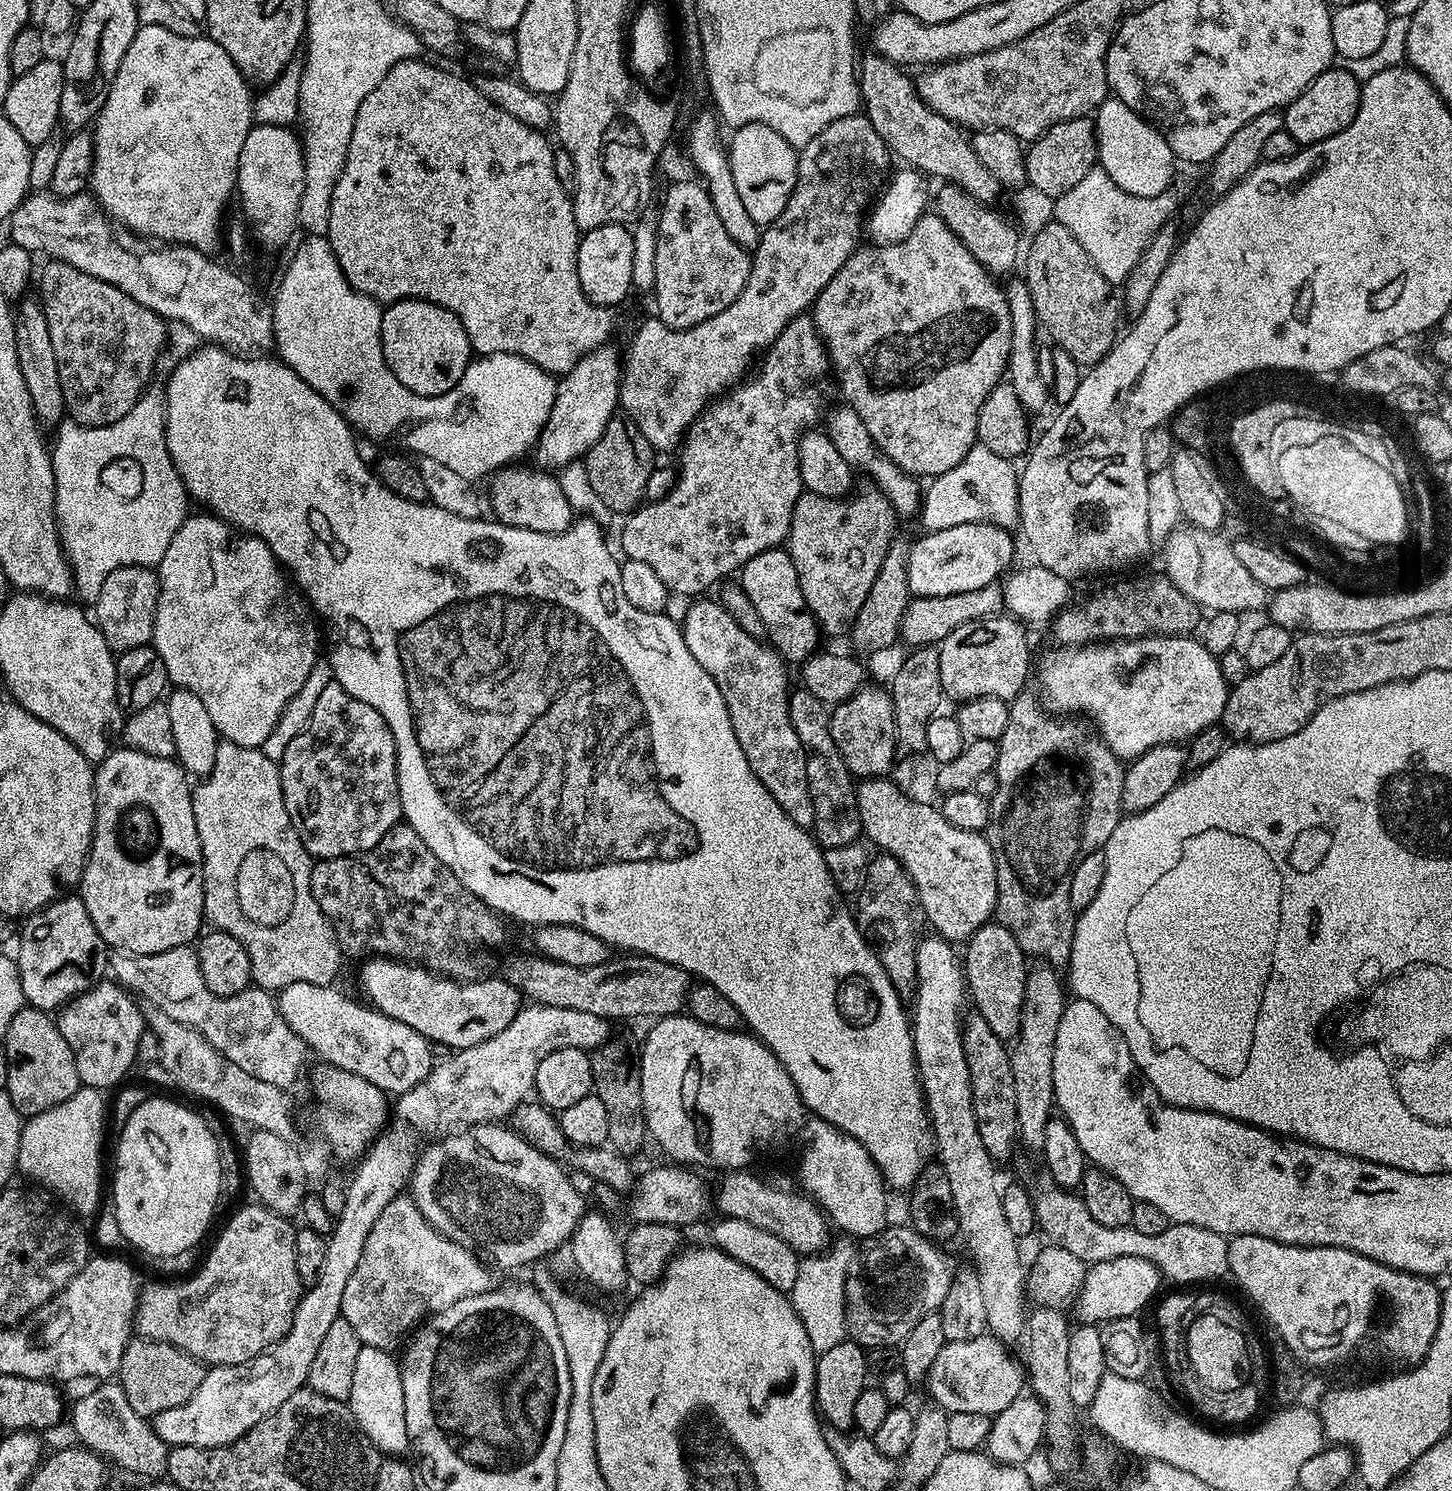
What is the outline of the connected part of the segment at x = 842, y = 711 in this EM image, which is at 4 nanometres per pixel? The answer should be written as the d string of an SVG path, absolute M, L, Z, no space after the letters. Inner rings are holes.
M861 687L849 700L831 709L834 746L842 754L849 772L856 778L884 778L897 762L896 727L892 698L880 688Z

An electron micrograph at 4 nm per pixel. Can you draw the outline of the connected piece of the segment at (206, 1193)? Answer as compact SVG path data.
M153 1095L144 1100L142 1106L130 1114L128 1120L123 1121L120 1127L120 1141L116 1144L116 1177L112 1180L112 1193L110 1199L117 1210L118 1226L124 1235L125 1241L133 1244L140 1252L145 1252L148 1256L180 1256L183 1252L188 1252L204 1236L204 1231L212 1224L212 1215L216 1212L216 1203L222 1200L220 1193L220 1148L215 1141L214 1134L207 1129L206 1122L203 1121L199 1111L187 1108L184 1104L179 1104L176 1100L163 1100L162 1097Z

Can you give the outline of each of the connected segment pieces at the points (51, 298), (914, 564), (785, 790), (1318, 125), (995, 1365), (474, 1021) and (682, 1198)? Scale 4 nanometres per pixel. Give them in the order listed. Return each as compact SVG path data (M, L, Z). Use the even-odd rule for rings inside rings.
M52 260L45 264L48 265L45 266L44 273L41 276L39 273L38 276L38 284L40 280L38 299L44 305L46 326L50 326L50 343L54 346L54 358L58 358L58 378L62 382L62 398L64 399L67 415L70 417L71 423L81 424L87 428L110 426L114 422L118 422L118 418L126 418L126 414L130 414L130 410L134 410L134 406L139 402L140 397L144 395L146 391L144 383L151 378L152 371L156 368L156 359L159 358L160 351L164 348L164 339L168 336L169 325L163 316L138 302L134 302L134 298L130 298L130 294L126 294L118 286L114 286L110 282L102 282L90 274L82 274L82 270L78 270L61 260Z
M983 522L950 526L950 530L924 534L920 541L912 544L912 553L908 555L909 593L913 597L945 596L997 583L1013 567L1016 544L1012 535L1007 528Z
M708 598L689 603L692 605L682 619L686 646L690 646L690 654L694 654L698 666L718 682L718 690L722 690L730 714L730 726L734 726L738 746L742 746L742 754L746 754L746 762L750 762L750 770L754 770L758 782L774 794L774 802L778 802L798 826L811 829L814 806L806 778L806 754L791 725L788 709L789 669L775 648L763 640L750 638L715 599L704 599Z
M1339 66L1328 68L1318 74L1318 78L1314 78L1314 82L1310 82L1310 86L1306 86L1306 90L1302 90L1302 94L1298 94L1298 98L1294 98L1291 104L1283 109L1283 131L1288 132L1297 145L1307 146L1346 130L1346 126L1350 126L1350 122L1354 122L1358 114L1361 87L1361 81L1356 81L1354 73Z
M989 1332L978 1338L947 1341L941 1353L934 1360L934 1365L928 1371L926 1387L929 1388L933 1403L945 1412L986 1414L994 1417L1006 1410L1014 1398L1023 1393L1026 1386L1026 1370L1023 1363L1008 1352L1005 1341L998 1339Z
M368 958L363 961L364 964L360 968L360 988L364 991L363 999L367 1001L371 1007L375 1008L377 1012L381 1012L382 1014L386 1014L390 1017L391 1020L397 1020L398 1022L406 1022L406 1026L410 1026L410 1030L418 1030L418 1034L422 1034L427 1040L429 1040L433 1045L439 1046L439 1044L445 1044L448 1047L448 1050L459 1050L461 1048L469 1048L470 1046L478 1046L478 1042L486 1042L490 1038L494 1038L494 1034L499 1034L502 1030L506 1030L506 1026L510 1026L510 1022L514 1022L514 1018L516 1015L520 1013L522 1007L522 994L518 991L513 984L509 980L503 978L497 978L497 980L476 980L473 984L460 984L464 982L457 982L452 978L445 978L435 972L429 972L427 968L421 968L418 964L409 964L402 960L390 960L387 958Z
M668 1166L672 1168L652 1168L639 1173L628 1200L628 1212L638 1224L674 1224L685 1226L700 1220L708 1211L713 1211L714 1196L698 1176L688 1166Z

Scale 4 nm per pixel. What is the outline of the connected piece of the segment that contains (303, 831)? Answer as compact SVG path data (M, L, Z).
M333 682L326 686L326 690L322 690L322 694L314 706L314 714L310 714L310 722L306 722L306 730L302 730L302 734L298 734L298 738L294 738L294 742L290 742L290 746L286 746L286 754L282 754L278 763L282 778L282 798L286 798L286 814L290 814L290 822L294 822L294 830L298 834L298 838L302 838L302 846L306 846L309 856L316 860L333 860L339 856L357 856L359 852L365 852L378 846L378 842L382 842L384 835L394 825L401 823L402 813L400 811L398 778L396 777L394 734L390 730L386 718L382 718L382 714L378 714L378 710L374 710L374 706L366 706L366 702L354 698L354 694L346 691L341 684Z

